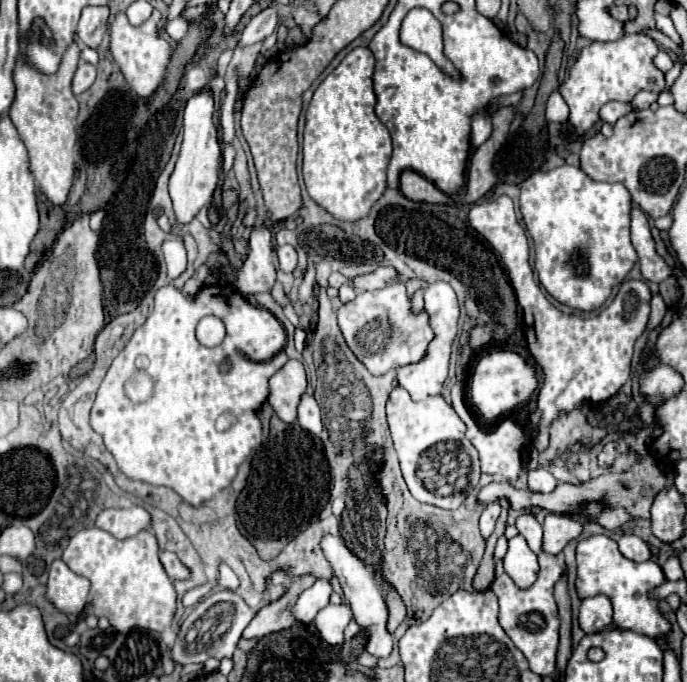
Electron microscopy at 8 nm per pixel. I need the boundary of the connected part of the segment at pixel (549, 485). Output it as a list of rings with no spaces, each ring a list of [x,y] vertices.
[[[538,467],[538,469],[528,471],[528,489],[530,489],[530,491],[550,493],[550,491],[554,491],[556,485],[558,485],[558,481],[556,481],[554,475],[552,475],[550,471],[546,471],[544,467]]]

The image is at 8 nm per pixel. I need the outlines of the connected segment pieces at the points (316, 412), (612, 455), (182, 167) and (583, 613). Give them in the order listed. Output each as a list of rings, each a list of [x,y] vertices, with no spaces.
[[[304,395],[298,405],[298,425],[312,435],[320,435],[324,431],[320,407],[318,407],[316,399],[310,395]]]
[[[606,443],[602,453],[598,455],[598,463],[600,465],[614,465],[614,461],[620,457],[620,453],[616,451],[616,445],[614,443]]]
[[[202,89],[196,97],[192,97],[184,109],[182,151],[176,161],[176,169],[170,177],[170,197],[174,203],[176,223],[180,225],[188,225],[200,213],[200,209],[212,201],[212,193],[220,181],[222,149],[218,143],[218,133],[212,115],[214,115],[214,101],[206,89]]]
[[[598,595],[582,601],[578,623],[584,633],[598,633],[612,623],[612,603],[608,597]]]

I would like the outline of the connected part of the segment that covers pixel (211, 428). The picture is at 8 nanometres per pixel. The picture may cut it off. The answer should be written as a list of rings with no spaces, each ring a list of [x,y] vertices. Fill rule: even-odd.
[[[166,285],[166,287],[158,289],[158,293],[156,293],[152,315],[146,319],[144,325],[140,325],[140,327],[134,331],[130,343],[120,351],[120,355],[114,359],[112,367],[108,369],[108,373],[106,373],[106,377],[104,377],[100,389],[98,389],[98,395],[96,395],[92,413],[90,413],[90,415],[92,415],[92,423],[90,423],[90,425],[92,425],[92,429],[94,429],[96,433],[100,433],[100,435],[104,437],[106,449],[114,455],[114,459],[116,459],[120,471],[122,471],[126,477],[136,479],[136,481],[144,481],[144,483],[150,483],[150,485],[164,485],[164,487],[170,487],[170,489],[174,489],[184,501],[188,501],[190,505],[202,505],[202,503],[210,501],[216,493],[220,493],[222,489],[226,489],[226,487],[232,483],[232,479],[236,477],[238,467],[240,467],[240,465],[246,461],[246,457],[250,455],[250,451],[262,445],[262,423],[260,423],[260,419],[258,419],[256,413],[258,413],[259,408],[262,407],[268,397],[268,381],[270,381],[270,377],[272,377],[278,369],[282,369],[282,367],[286,365],[286,361],[288,361],[288,357],[286,357],[284,351],[282,351],[284,345],[286,345],[286,331],[284,331],[282,323],[280,323],[270,311],[258,309],[256,305],[250,305],[236,289],[224,289],[224,287],[220,287],[220,285],[204,285],[194,297],[188,299],[188,297],[184,297],[182,291],[178,291],[174,285]],[[204,315],[216,315],[218,319],[222,319],[222,323],[224,323],[224,327],[226,327],[226,337],[224,337],[224,341],[222,341],[218,347],[214,347],[214,349],[208,349],[208,347],[200,345],[198,339],[196,339],[196,323],[198,323]]]

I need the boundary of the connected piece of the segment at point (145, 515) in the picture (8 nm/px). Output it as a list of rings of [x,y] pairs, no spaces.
[[[134,505],[128,509],[104,509],[96,519],[96,527],[112,533],[116,539],[128,539],[148,529],[150,521],[150,513],[144,507]]]

